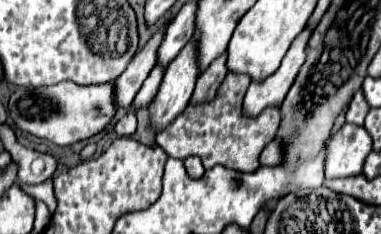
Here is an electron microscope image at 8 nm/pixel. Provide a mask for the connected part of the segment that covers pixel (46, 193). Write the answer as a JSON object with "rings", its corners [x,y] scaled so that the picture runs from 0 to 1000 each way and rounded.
{"rings":[[[139,761],[100,791],[58,791],[45,778],[52,803],[79,838],[110,855],[123,876],[134,915],[147,897],[150,859],[139,812]]]}

